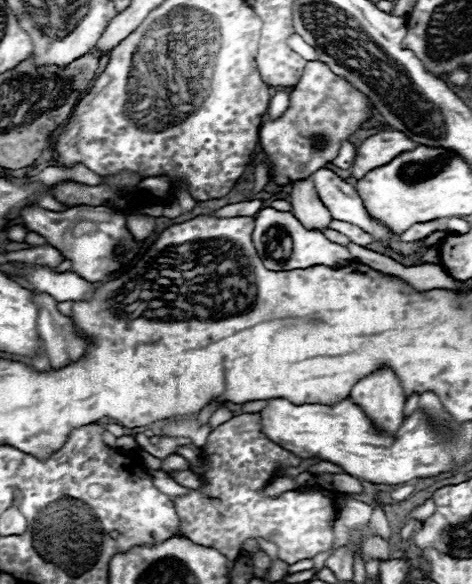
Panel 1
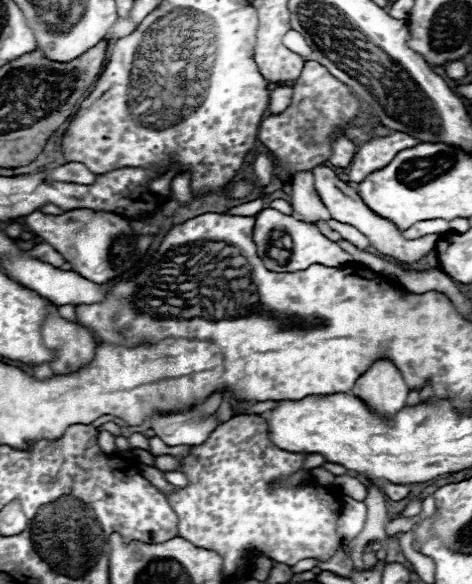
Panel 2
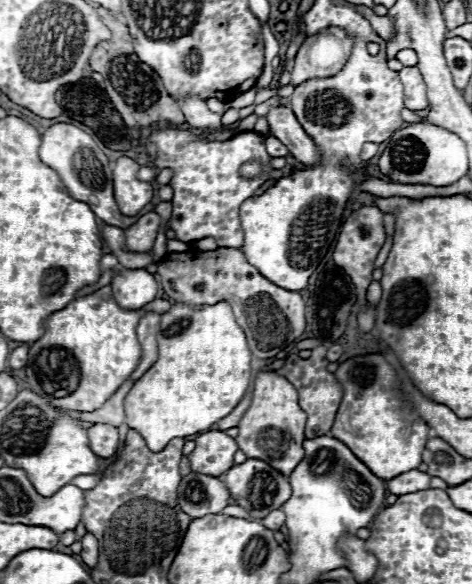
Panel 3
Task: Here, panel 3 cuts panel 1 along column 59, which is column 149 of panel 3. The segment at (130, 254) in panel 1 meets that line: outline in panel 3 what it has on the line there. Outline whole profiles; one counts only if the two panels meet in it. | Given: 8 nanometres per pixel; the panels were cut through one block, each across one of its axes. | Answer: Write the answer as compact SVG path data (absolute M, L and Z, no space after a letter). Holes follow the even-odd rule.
M156 212L144 214L132 228L126 230L126 244L134 252L148 252L156 240L160 216Z

